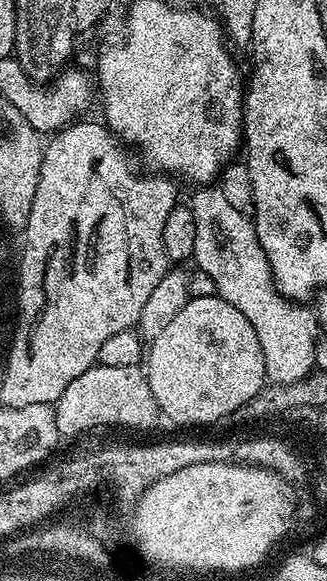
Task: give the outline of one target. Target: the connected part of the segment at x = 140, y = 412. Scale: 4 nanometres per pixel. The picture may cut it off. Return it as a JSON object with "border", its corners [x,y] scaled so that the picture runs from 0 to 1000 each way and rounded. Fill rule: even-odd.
{"border":[[[294,625],[269,633],[174,688],[168,726],[190,752],[235,750],[281,737],[336,730],[346,737],[419,740],[434,731],[459,731],[486,723],[486,704],[446,635],[431,630],[315,630]]]}

